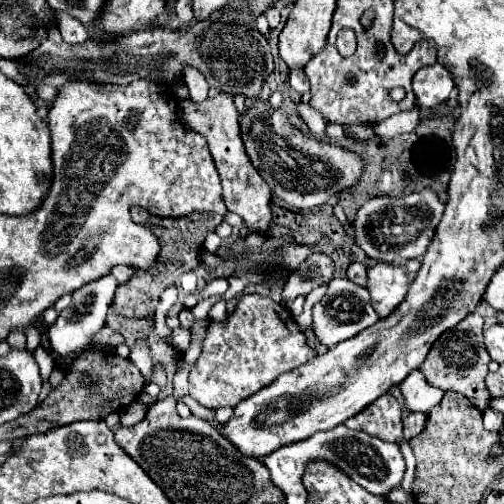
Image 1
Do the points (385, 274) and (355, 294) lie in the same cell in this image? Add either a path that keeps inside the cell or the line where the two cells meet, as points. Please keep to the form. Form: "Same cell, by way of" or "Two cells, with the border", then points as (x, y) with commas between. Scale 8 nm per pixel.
Two cells, with the border (365, 286), (367, 288), (367, 291), (369, 291), (370, 293), (373, 309), (375, 309), (375, 311), (380, 315), (380, 318)

